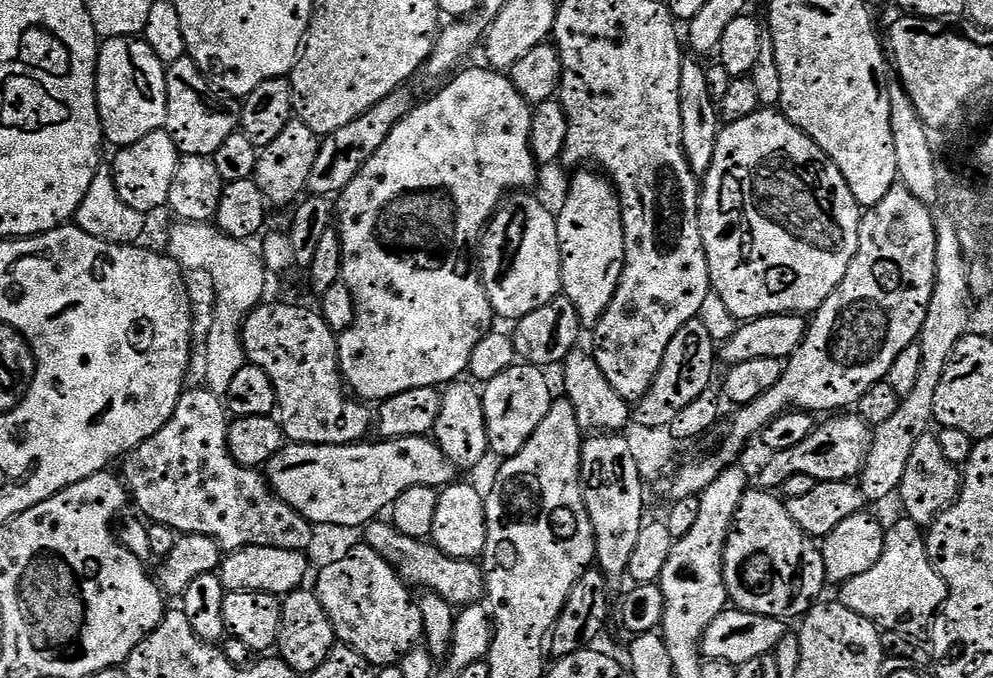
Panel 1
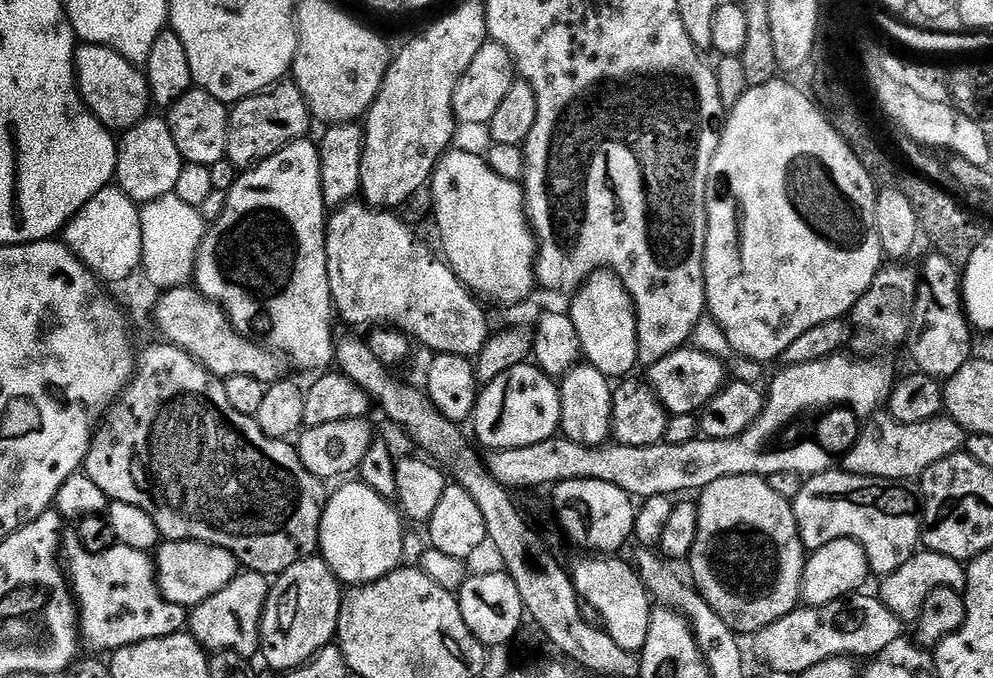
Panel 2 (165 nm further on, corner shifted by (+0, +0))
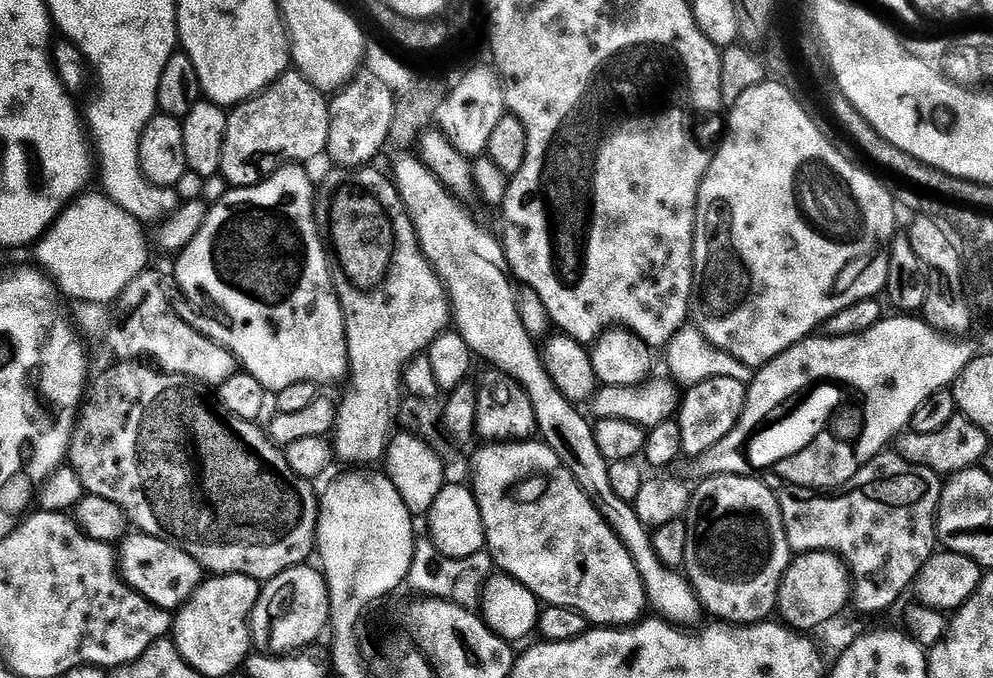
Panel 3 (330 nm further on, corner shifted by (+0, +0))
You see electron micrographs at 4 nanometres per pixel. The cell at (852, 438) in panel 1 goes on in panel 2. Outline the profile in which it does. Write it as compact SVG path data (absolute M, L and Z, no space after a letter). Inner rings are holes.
M876 414L869 420L872 421L865 428L859 429L851 448L843 453L843 471L853 472L855 476L875 478L885 482L915 481L930 466L934 466L934 462L940 462L942 458L950 458L950 454L965 447L966 433L951 418L903 424L887 414Z

